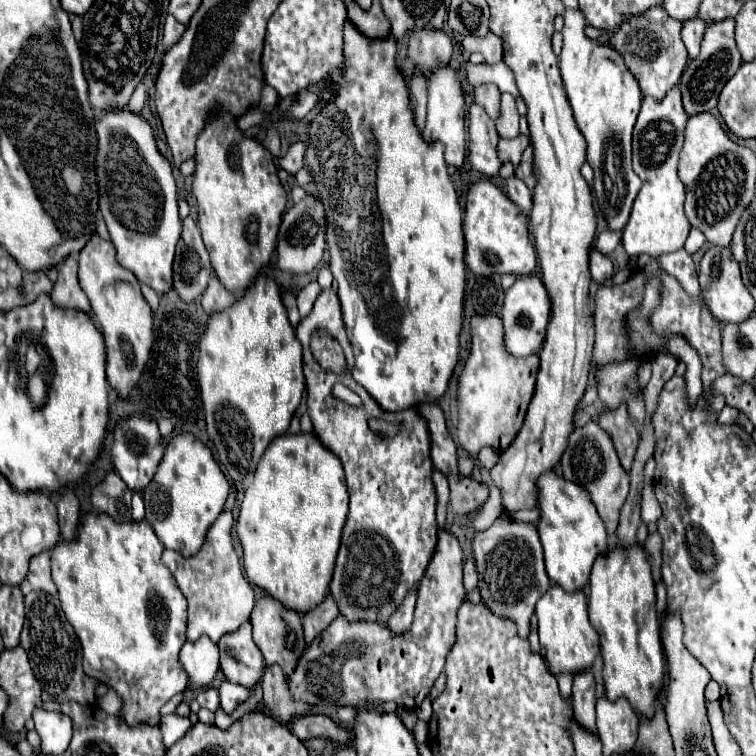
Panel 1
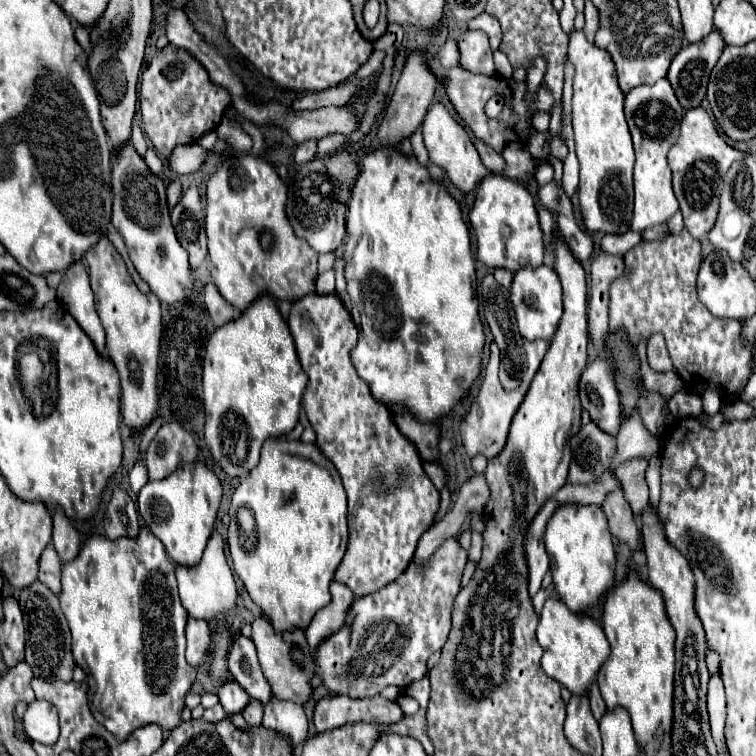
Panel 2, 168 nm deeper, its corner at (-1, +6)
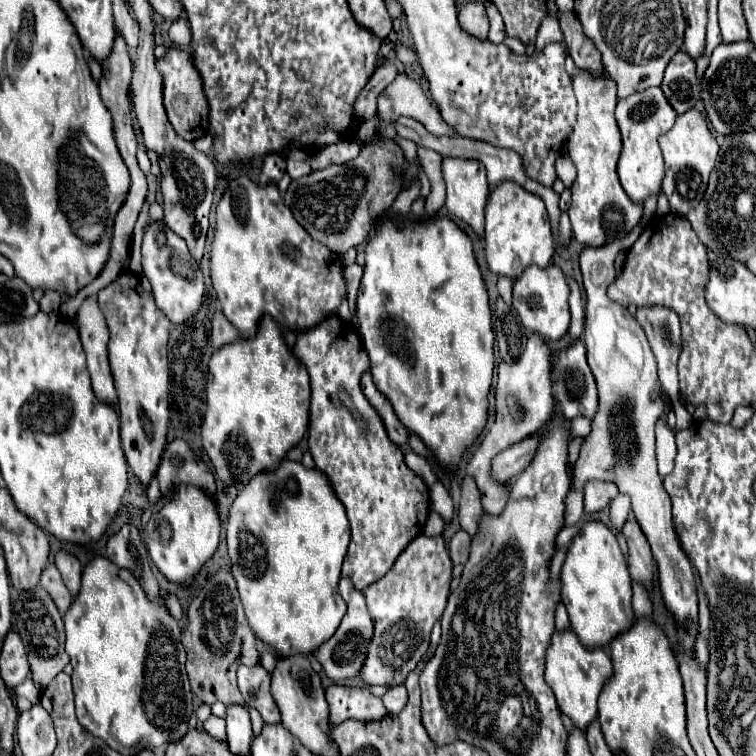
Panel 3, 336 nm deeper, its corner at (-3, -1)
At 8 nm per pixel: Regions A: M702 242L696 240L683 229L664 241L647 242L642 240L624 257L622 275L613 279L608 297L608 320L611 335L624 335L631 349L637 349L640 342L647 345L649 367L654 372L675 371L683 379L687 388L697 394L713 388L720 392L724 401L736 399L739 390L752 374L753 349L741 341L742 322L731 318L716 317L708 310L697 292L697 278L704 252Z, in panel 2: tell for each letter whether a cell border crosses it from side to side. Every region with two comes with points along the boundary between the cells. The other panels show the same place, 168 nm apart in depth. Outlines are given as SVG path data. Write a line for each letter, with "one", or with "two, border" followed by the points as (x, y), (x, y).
A: two, border (646, 344), (653, 334), (659, 333), (664, 340), (674, 370)

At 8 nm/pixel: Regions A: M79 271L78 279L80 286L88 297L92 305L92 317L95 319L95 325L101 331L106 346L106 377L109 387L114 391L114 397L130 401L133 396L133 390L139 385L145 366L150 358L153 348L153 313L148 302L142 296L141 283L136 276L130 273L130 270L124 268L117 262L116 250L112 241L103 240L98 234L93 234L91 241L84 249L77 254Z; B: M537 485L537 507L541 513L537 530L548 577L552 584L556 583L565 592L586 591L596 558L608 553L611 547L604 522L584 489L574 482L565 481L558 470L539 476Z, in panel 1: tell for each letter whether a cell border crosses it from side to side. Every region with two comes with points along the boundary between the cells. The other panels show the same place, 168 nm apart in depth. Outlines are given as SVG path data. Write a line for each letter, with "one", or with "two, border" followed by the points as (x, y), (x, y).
A: one
B: one

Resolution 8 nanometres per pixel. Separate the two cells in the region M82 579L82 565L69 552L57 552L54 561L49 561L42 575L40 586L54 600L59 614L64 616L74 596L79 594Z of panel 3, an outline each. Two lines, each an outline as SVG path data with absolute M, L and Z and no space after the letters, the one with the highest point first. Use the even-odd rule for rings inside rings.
M57 552L53 562L71 595L76 596L76 594L79 594L82 565L79 563L78 558L69 554L69 552Z
M53 561L48 562L42 575L40 575L40 586L43 587L43 589L49 593L51 599L54 600L59 614L64 616L70 605L72 605L74 596L71 595L67 586L65 586L63 578Z

